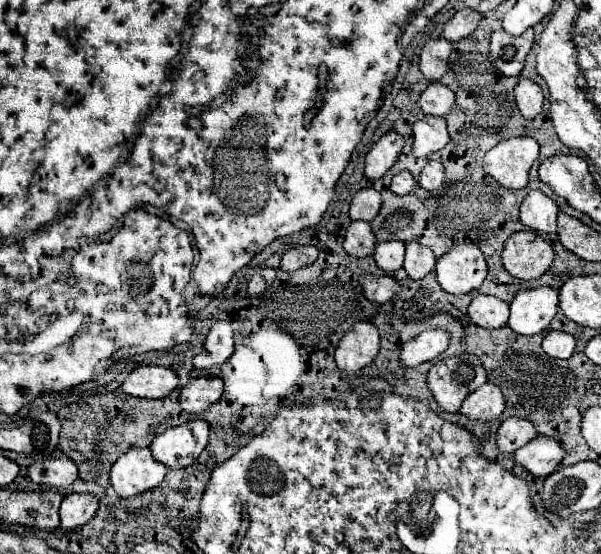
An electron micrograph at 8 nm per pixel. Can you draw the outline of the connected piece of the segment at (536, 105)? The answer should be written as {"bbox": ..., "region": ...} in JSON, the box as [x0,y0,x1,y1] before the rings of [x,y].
{"bbox":[514,77,544,119],"region":[[[522,77],[518,81],[518,85],[514,87],[514,97],[516,97],[516,103],[518,103],[520,113],[526,119],[534,119],[542,111],[544,93],[542,93],[542,89],[540,89],[538,83]]]}

